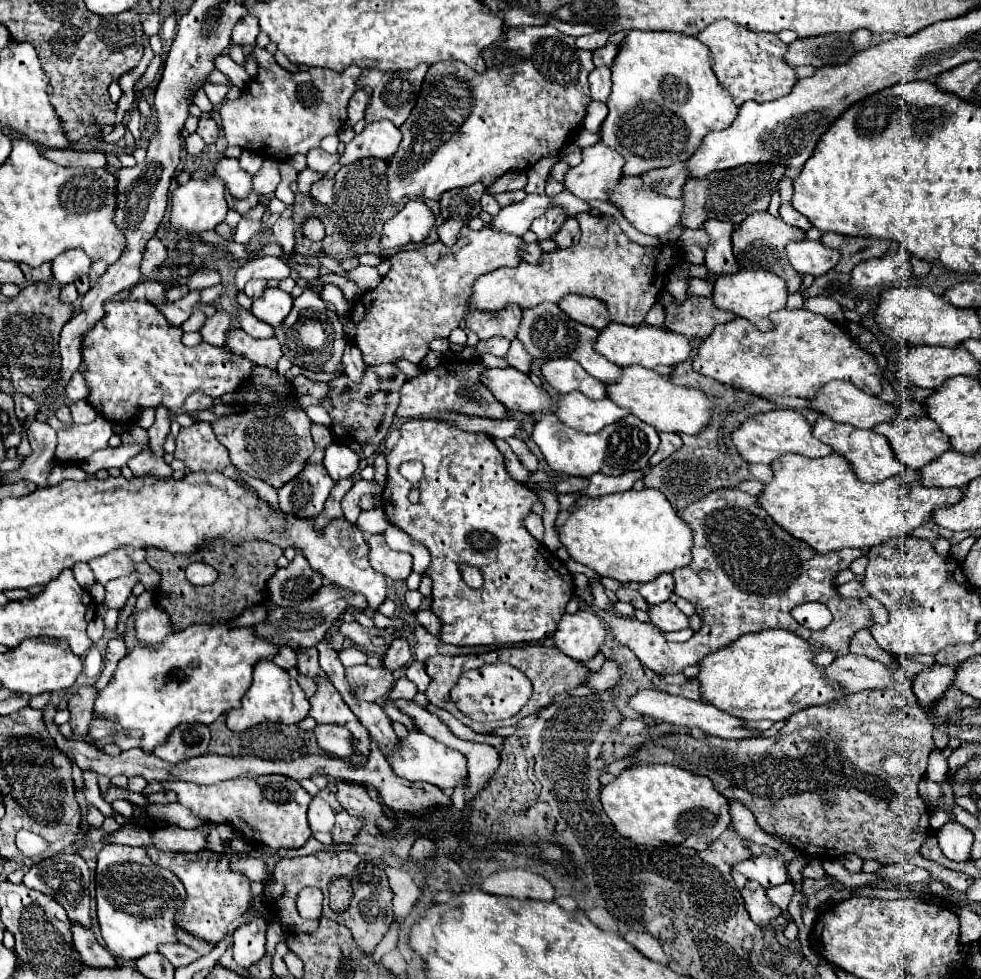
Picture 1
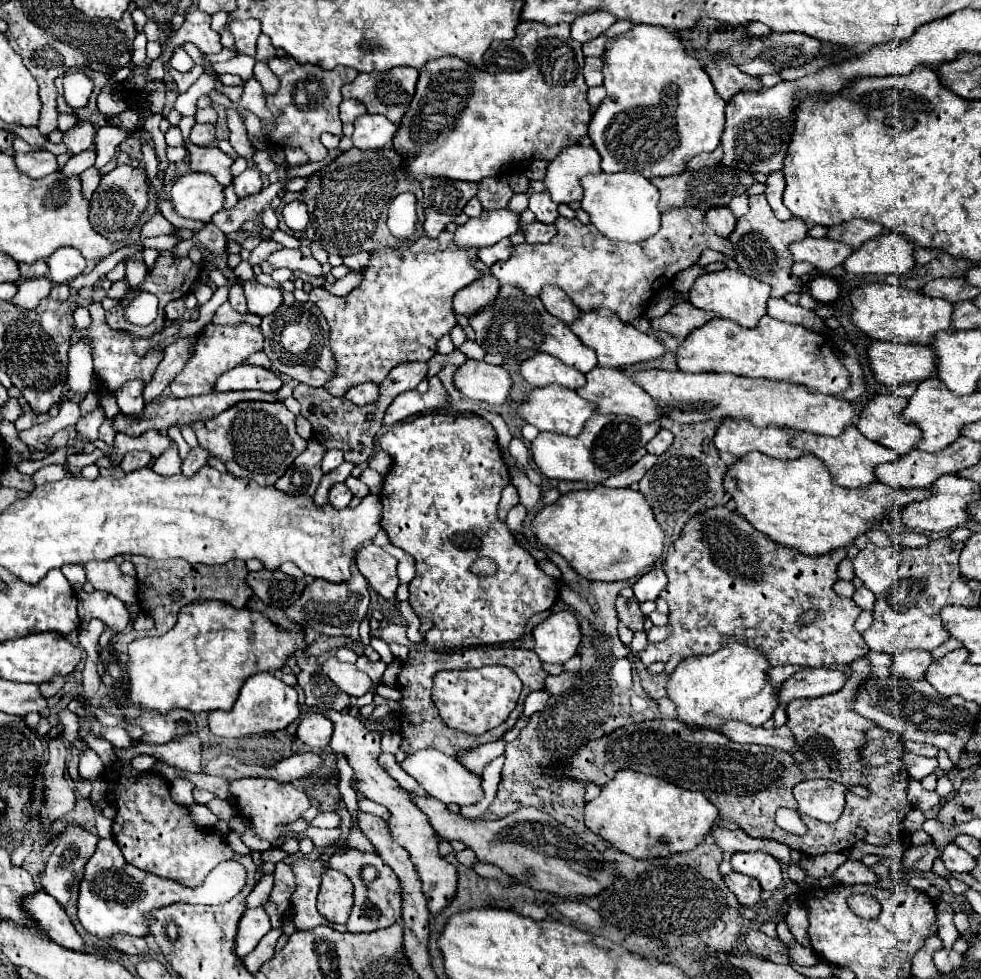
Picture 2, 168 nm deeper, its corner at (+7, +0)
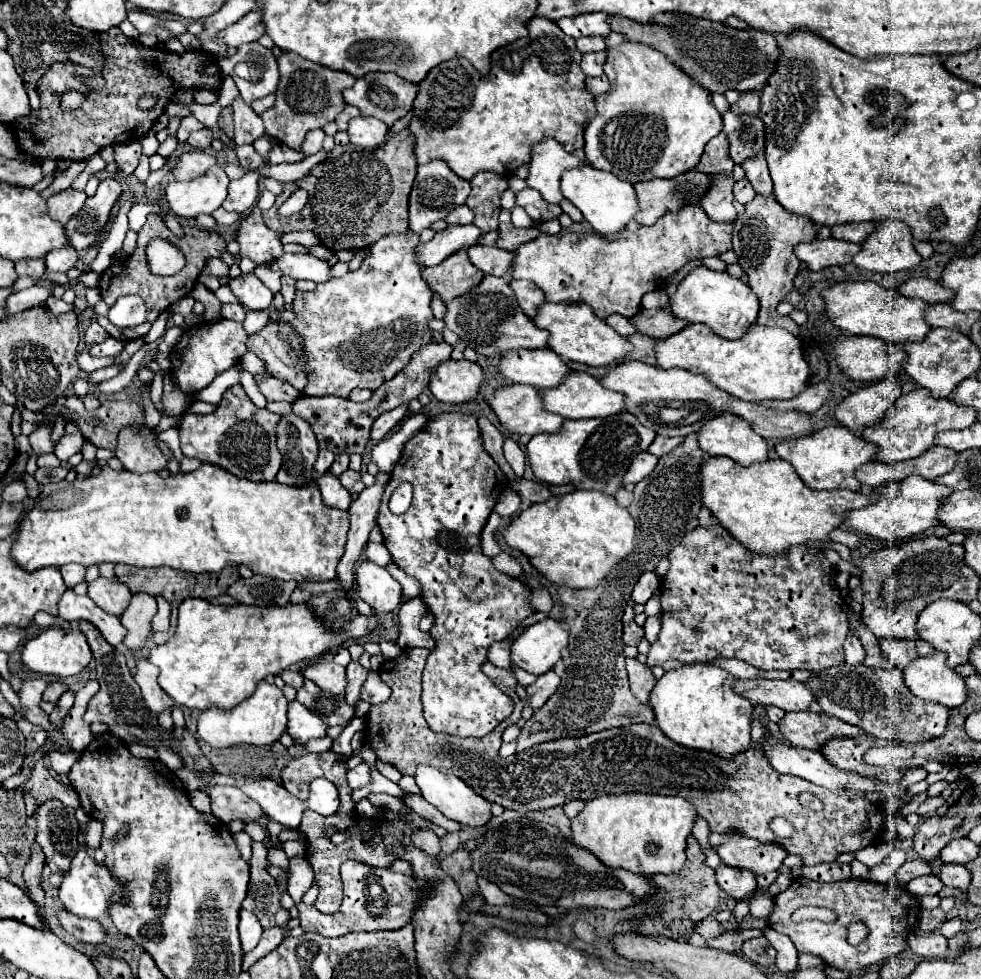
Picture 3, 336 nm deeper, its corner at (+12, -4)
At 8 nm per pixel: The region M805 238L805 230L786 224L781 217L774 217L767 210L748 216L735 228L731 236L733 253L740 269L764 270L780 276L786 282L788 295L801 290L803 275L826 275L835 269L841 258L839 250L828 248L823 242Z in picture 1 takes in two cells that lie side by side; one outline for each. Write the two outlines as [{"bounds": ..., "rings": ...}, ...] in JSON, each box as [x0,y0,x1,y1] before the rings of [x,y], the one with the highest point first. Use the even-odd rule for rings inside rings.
[{"bounds":[731,210,806,295],"rings":[[[761,210],[751,214],[742,221],[731,236],[733,253],[740,269],[764,270],[768,273],[780,276],[786,282],[788,295],[799,292],[802,286],[802,274],[790,264],[787,256],[786,246],[790,242],[803,241],[806,231],[796,226],[790,226],[781,217],[774,217],[767,210]]]},{"bounds":[786,239,841,277],"rings":[[[808,239],[788,243],[786,251],[790,264],[797,272],[814,277],[826,275],[834,270],[841,258],[839,250],[828,248],[823,242]]]}]

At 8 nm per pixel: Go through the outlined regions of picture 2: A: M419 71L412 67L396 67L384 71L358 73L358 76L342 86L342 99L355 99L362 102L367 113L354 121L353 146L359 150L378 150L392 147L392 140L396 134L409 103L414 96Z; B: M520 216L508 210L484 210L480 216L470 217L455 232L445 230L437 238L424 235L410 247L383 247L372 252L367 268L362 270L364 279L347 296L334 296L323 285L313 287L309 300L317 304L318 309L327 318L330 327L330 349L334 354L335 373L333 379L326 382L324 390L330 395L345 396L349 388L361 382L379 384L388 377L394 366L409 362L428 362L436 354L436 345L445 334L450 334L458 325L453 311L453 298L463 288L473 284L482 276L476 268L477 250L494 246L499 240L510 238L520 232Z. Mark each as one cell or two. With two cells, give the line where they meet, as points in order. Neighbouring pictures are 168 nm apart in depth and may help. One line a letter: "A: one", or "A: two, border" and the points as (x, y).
A: two, border (367, 113), (381, 113), (397, 125)
B: two, border (454, 232), (453, 241), (457, 245), (460, 247), (473, 247), (476, 250)

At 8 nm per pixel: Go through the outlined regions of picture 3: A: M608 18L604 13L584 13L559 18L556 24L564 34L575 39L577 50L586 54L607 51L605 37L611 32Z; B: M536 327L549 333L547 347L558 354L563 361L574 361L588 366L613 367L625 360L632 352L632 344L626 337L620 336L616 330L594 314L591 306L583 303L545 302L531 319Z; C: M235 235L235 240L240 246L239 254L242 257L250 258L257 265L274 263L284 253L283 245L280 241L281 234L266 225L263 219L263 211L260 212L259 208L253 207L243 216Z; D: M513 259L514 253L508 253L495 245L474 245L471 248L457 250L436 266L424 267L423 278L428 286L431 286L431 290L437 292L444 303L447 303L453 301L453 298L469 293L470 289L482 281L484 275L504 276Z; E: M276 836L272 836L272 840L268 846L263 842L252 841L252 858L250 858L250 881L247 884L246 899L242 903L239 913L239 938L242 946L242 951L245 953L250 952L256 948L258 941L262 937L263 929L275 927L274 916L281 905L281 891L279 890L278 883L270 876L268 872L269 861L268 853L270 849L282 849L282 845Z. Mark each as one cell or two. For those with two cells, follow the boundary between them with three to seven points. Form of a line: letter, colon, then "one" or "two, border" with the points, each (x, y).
A: two, border (604, 37), (597, 34), (575, 39)
B: one
C: one
D: two, border (467, 249), (467, 257), (484, 274)
E: two, border (241, 909), (250, 910), (263, 928)

